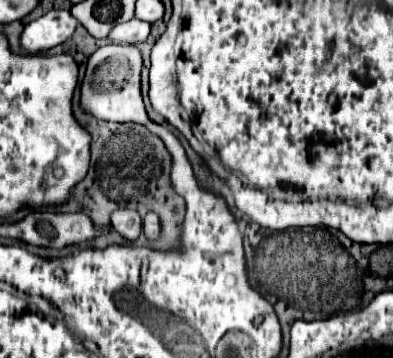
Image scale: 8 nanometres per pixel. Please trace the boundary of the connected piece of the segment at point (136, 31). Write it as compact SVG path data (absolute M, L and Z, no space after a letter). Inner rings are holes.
M128 20L124 24L116 24L108 34L108 44L138 44L144 42L150 34L150 24L142 20Z

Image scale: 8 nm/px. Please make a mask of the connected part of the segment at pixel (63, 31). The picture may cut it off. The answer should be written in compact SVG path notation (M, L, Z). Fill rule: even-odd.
M50 10L26 24L20 34L20 46L28 54L46 52L58 44L64 44L74 34L76 26L78 22L68 10Z

